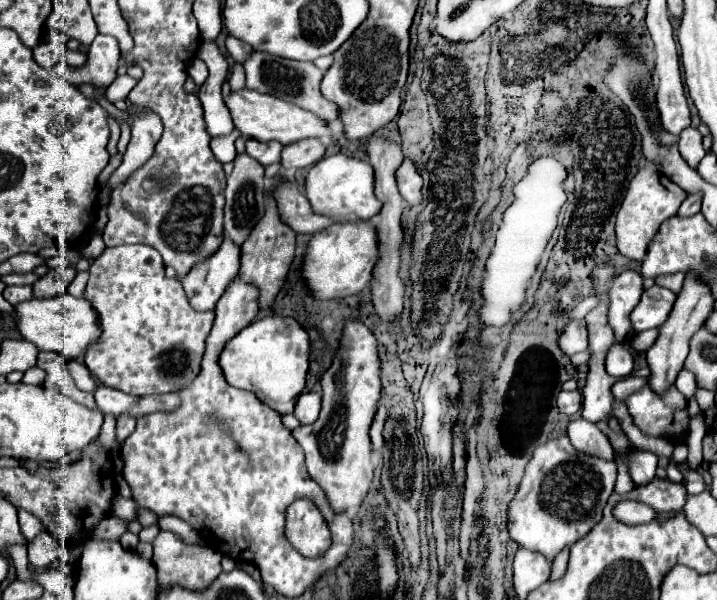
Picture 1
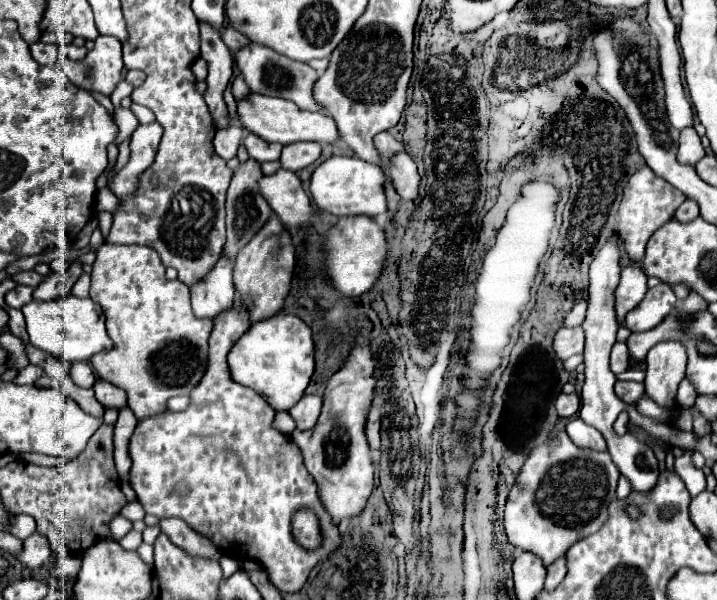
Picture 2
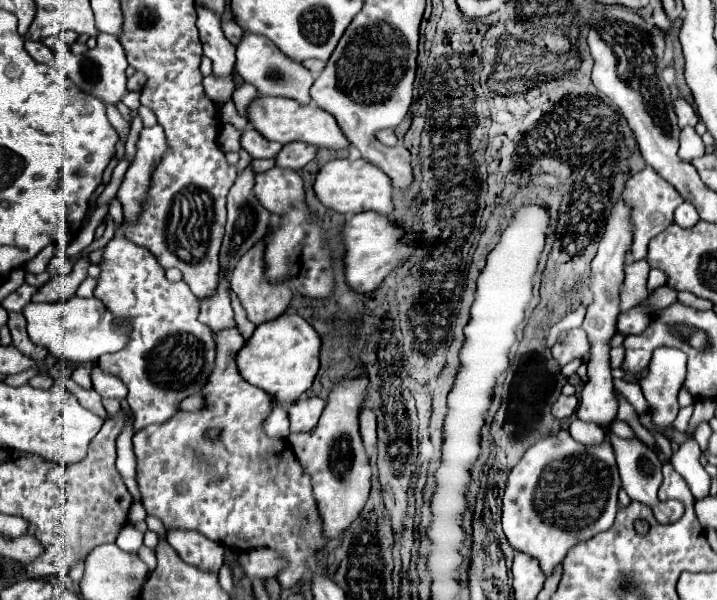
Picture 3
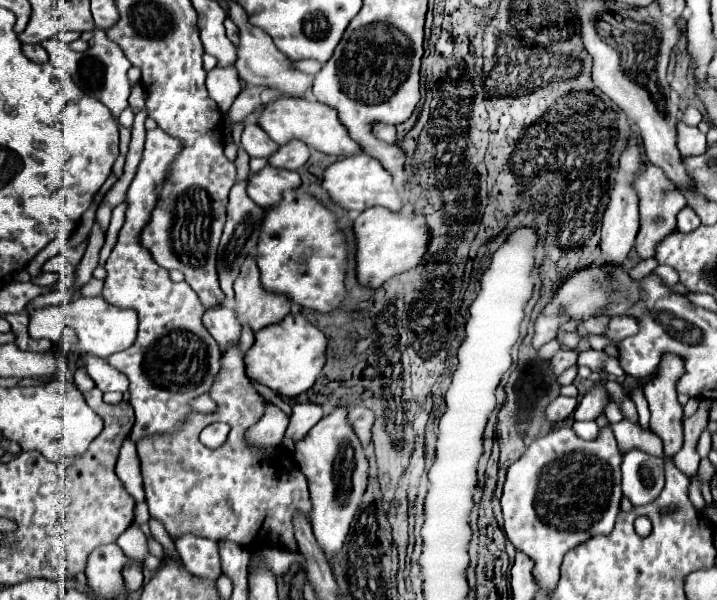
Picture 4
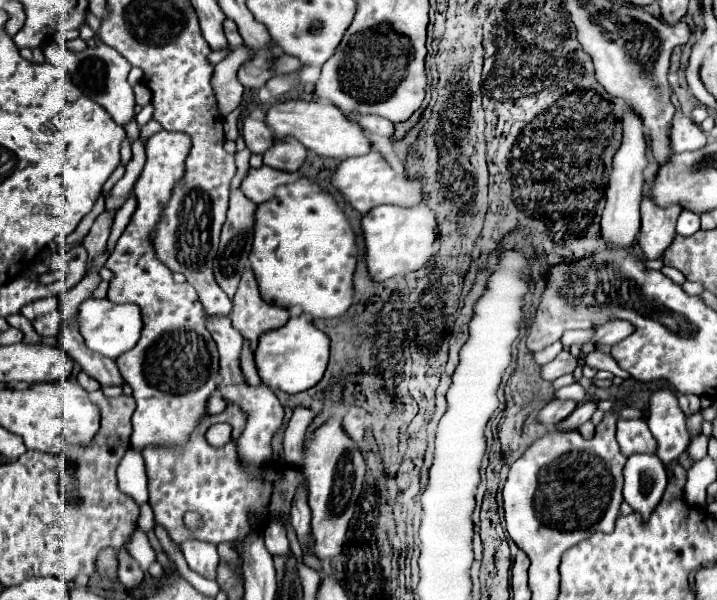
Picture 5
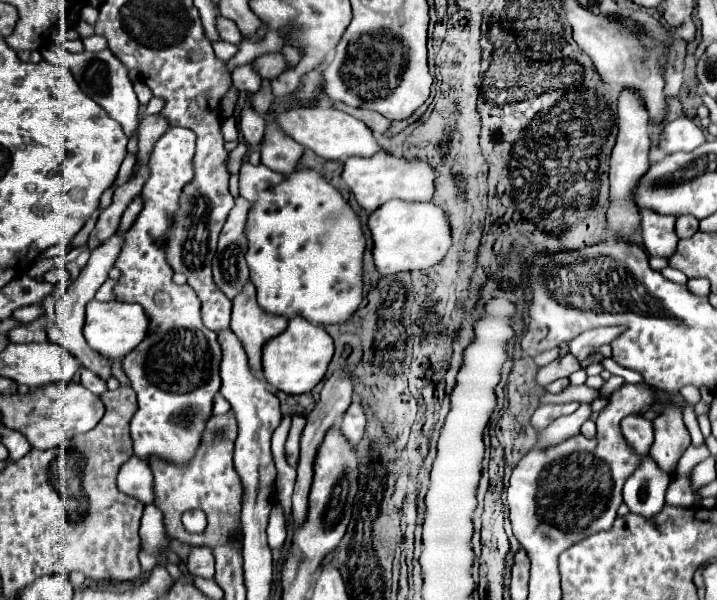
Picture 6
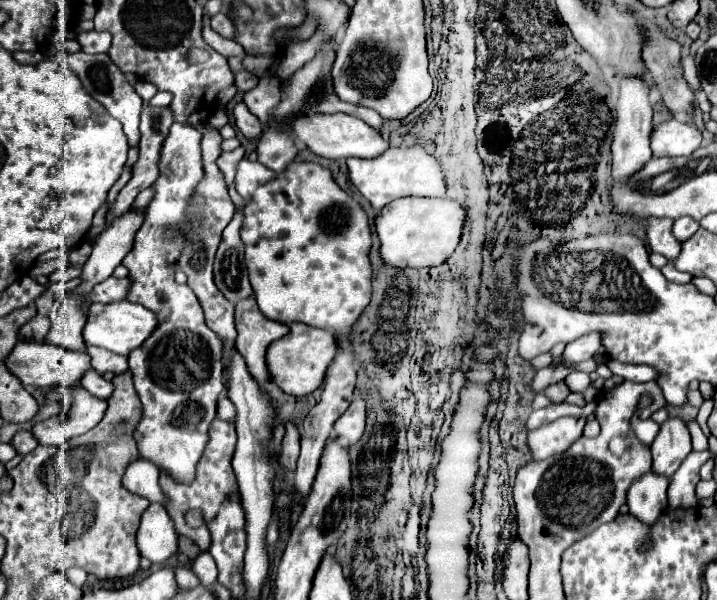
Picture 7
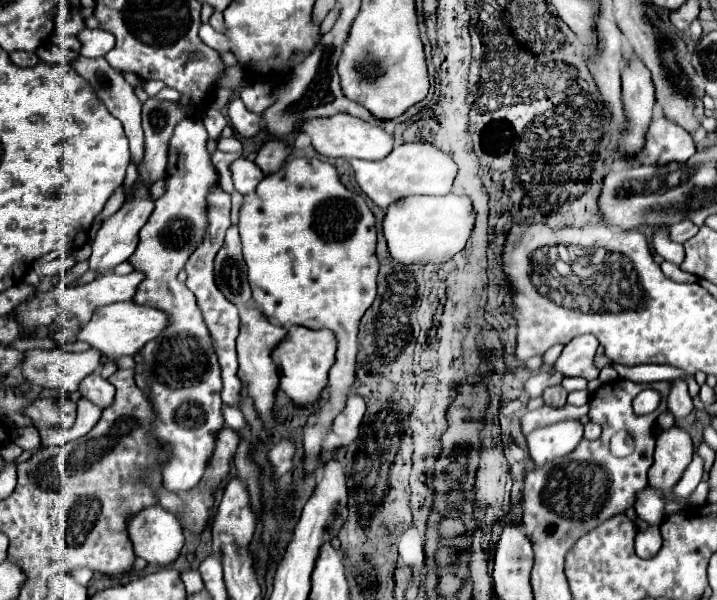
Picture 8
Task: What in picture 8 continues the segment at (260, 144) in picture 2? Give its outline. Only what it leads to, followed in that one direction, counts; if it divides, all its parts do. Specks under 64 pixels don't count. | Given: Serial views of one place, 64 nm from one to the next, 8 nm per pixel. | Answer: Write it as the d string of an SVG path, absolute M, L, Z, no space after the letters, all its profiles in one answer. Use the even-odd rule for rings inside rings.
M240 98L230 102L228 116L230 116L230 124L240 136L254 136L260 130L260 116L250 112Z

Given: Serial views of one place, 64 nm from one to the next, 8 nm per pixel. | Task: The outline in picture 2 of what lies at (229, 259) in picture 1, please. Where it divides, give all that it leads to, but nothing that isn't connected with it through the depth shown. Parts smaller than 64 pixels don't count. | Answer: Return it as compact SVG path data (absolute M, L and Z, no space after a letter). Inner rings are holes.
M222 256L208 276L204 276L198 284L190 286L192 308L198 318L214 320L222 312L232 308L236 292L232 284L232 270L234 262Z

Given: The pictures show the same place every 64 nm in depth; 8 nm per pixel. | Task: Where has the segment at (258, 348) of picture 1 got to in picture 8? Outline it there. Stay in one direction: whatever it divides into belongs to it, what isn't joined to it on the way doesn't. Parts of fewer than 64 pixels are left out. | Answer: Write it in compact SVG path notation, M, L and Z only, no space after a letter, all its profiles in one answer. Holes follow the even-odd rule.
M292 326L286 338L272 352L278 366L280 388L290 396L294 406L310 406L318 402L320 392L328 384L328 372L336 360L336 336L330 330L308 330L304 326Z

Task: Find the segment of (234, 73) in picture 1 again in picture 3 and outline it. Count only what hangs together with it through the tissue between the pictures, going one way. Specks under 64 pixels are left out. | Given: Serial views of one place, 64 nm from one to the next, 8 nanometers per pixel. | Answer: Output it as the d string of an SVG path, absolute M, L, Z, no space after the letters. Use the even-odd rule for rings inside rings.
M242 84L242 86L238 86L238 88L236 88L236 92L234 92L232 100L234 100L236 110L238 110L238 114L240 114L240 116L246 116L248 104L250 104L250 100L254 100L256 96L258 96L258 92L252 88L252 84Z

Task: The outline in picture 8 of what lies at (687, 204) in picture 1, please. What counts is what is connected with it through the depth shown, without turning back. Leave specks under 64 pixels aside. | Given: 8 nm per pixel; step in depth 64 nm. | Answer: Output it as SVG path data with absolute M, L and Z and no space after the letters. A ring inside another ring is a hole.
M682 220L680 224L674 224L674 226L670 228L670 240L684 244L684 242L690 240L696 232L698 232L698 226L696 226L696 224L690 224L690 220Z

